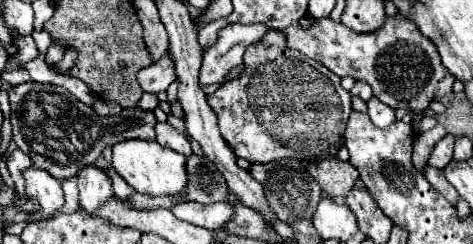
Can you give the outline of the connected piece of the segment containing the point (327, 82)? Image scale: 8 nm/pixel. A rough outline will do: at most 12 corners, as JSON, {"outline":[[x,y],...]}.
{"outline":[[280,30],[208,104],[238,158],[334,156],[340,76]]}

